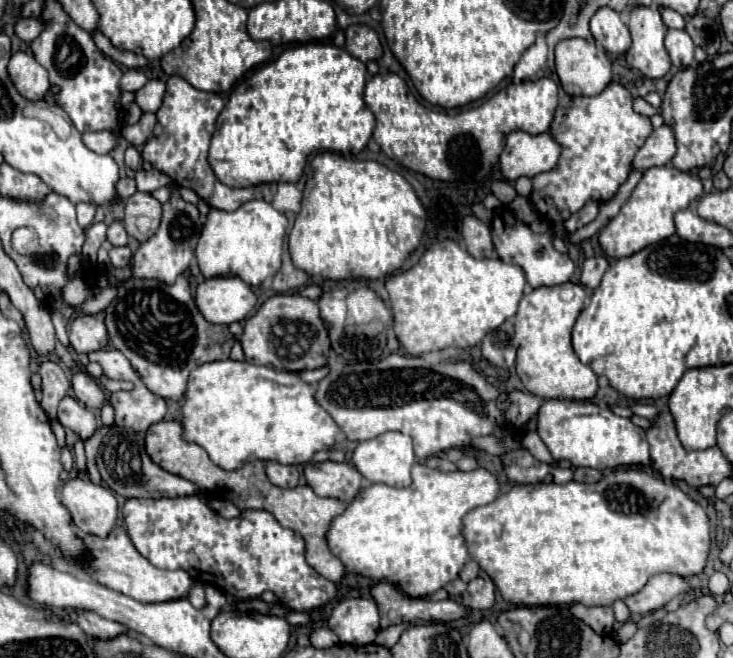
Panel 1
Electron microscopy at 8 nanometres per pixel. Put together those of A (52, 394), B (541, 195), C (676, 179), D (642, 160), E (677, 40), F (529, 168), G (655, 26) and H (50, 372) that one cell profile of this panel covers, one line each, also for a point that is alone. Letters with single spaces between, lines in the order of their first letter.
A H
B
C
D
E
F
G

